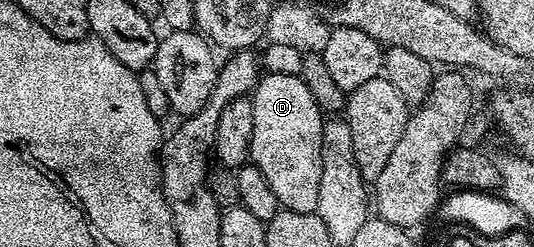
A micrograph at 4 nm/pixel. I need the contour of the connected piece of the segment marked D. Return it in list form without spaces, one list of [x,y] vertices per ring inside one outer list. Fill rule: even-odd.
[[[263,74],[252,92],[254,116],[249,162],[264,173],[272,193],[287,211],[317,212],[322,172],[324,112],[297,75]]]

